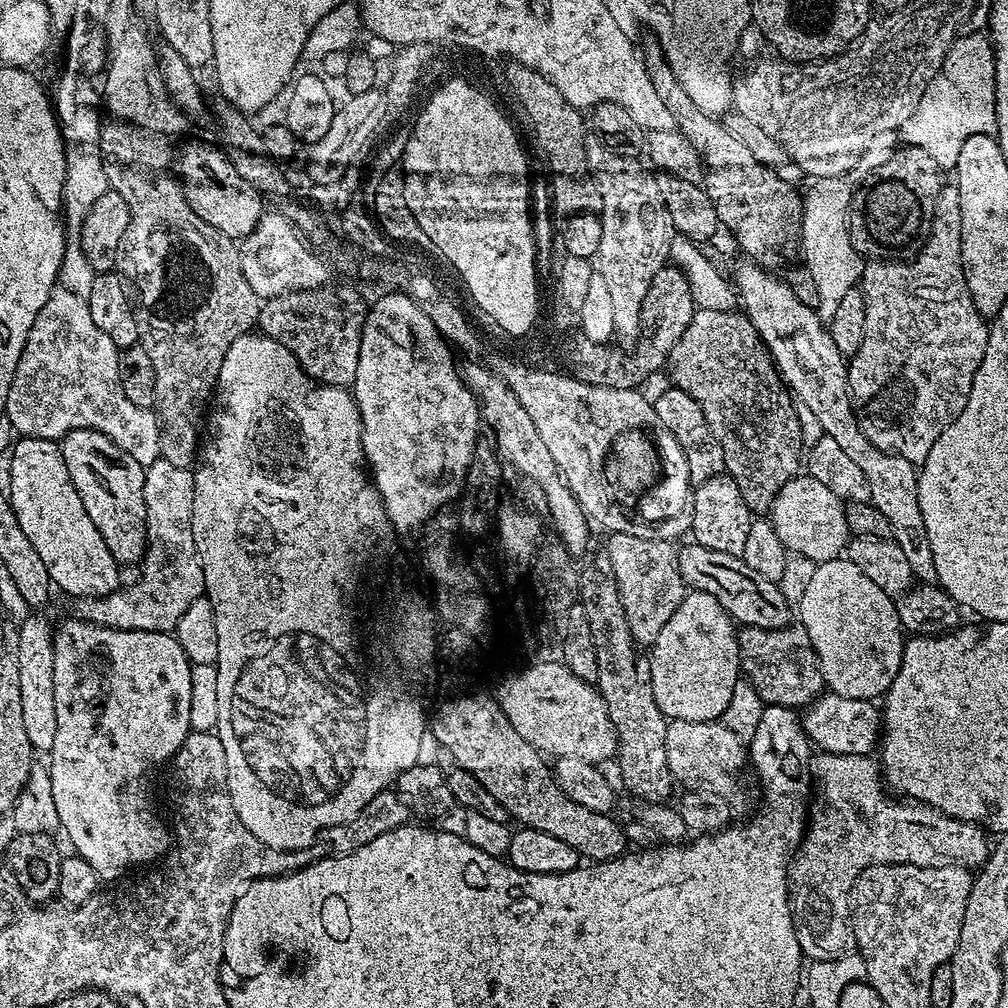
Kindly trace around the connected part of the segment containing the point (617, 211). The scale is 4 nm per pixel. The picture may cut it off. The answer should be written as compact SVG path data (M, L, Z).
M595 134L585 139L584 146L588 169L598 186L598 194L602 194L602 210L599 213L602 222L602 246L598 246L594 264L610 293L614 310L615 335L635 337L640 331L642 298L646 298L646 290L650 290L654 274L658 274L658 270L662 270L669 263L672 240L678 233L670 218L670 210L666 210L666 202L662 202L662 190L658 190L656 176L647 167L644 169L639 164L641 162L639 159L610 151Z

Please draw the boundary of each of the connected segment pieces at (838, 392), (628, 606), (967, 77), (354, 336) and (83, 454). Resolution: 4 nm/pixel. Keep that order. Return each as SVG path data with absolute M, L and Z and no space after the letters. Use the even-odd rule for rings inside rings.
M744 260L737 266L732 282L737 292L741 307L748 320L755 327L760 340L767 346L776 368L780 372L780 379L784 381L789 392L802 405L803 411L813 416L820 423L819 431L825 436L834 438L854 463L862 466L862 474L866 474L866 482L870 482L871 504L878 510L886 522L890 522L891 539L902 549L902 555L910 561L913 577L921 585L939 585L938 570L934 568L934 550L930 550L930 534L926 534L926 521L922 518L922 506L918 506L918 468L906 458L896 456L893 452L878 450L866 438L860 429L858 413L852 402L852 395L848 393L848 364L846 357L834 346L834 338L828 332L828 324L820 319L815 308L811 308L794 292L791 286L784 281L768 274L752 260Z
M621 532L611 533L607 539L606 560L618 582L618 592L622 594L622 610L626 610L630 634L634 634L637 645L651 646L686 593L677 568L677 549L666 540L634 538Z
M966 32L957 35L938 74L934 74L930 86L926 86L914 114L906 118L906 122L898 130L899 139L907 147L926 150L926 154L930 154L930 158L934 158L934 162L938 162L942 170L955 169L958 154L962 154L962 144L966 142L966 138L974 134L996 134L996 51L992 49L992 41L985 33L983 36L980 32Z
M311 288L309 292L291 292L266 300L260 306L259 331L263 335L274 338L299 362L300 369L312 380L320 384L329 384L335 388L351 389L358 374L358 350L362 346L362 326L366 311L366 300L352 288Z
M70 430L70 434L59 441L59 446L66 470L70 470L70 482L74 482L86 514L90 514L94 526L98 526L106 550L110 550L117 565L139 565L148 548L146 498L142 494L145 465L134 462L126 450L118 450L118 446L114 446L106 434L98 434L98 430Z

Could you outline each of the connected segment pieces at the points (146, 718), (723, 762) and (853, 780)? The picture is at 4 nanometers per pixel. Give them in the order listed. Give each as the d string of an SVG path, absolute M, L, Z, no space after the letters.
M73 618L60 632L56 650L56 684L54 685L54 746L46 767L50 774L50 782L54 790L54 810L58 810L60 828L68 835L73 844L75 855L82 857L94 869L101 881L116 880L123 872L136 868L139 864L148 864L151 860L159 861L170 848L170 828L160 821L158 813L152 809L152 800L148 797L148 784L144 779L155 770L159 764L167 765L175 756L182 742L193 731L190 722L190 678L193 663L188 659L182 646L176 641L172 632L147 632L146 630L122 630L121 628L104 628L100 624Z
M672 720L668 725L668 769L672 771L673 781L681 785L697 780L728 781L734 776L735 771L743 771L746 768L746 744L738 738L722 722L715 720Z
M820 752L814 760L814 784L818 795L810 808L806 835L788 865L788 905L798 934L798 946L809 961L842 958L856 948L850 894L862 870L875 864L913 864L930 868L947 863L983 866L988 861L990 836L985 829L979 824L967 824L964 820L942 814L928 804L890 794L882 769L872 756Z

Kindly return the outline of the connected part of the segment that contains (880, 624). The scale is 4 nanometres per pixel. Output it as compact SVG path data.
M837 558L825 564L817 564L811 570L812 577L809 578L808 585L800 596L798 620L810 634L810 642L822 666L827 691L842 698L859 700L875 701L883 697L902 666L906 639L905 630L898 618L896 600L878 590L878 586L874 586L874 582L870 582L870 578L866 578L866 574L847 558Z

